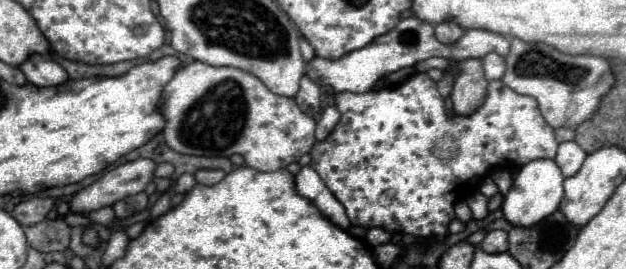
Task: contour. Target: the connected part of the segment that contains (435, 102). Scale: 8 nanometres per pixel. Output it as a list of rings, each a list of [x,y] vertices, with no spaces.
[[[427,73],[413,74],[397,88],[373,88],[363,94],[341,92],[335,94],[335,102],[341,118],[333,132],[311,148],[311,166],[345,206],[351,224],[363,228],[381,226],[401,234],[445,238],[447,226],[455,218],[453,204],[459,200],[457,188],[477,182],[477,176],[481,176],[479,168],[469,170],[473,156],[483,158],[491,166],[523,166],[533,158],[555,158],[559,146],[555,130],[539,112],[537,100],[513,92],[501,80],[489,82],[485,102],[469,116],[447,114],[445,100]]]

